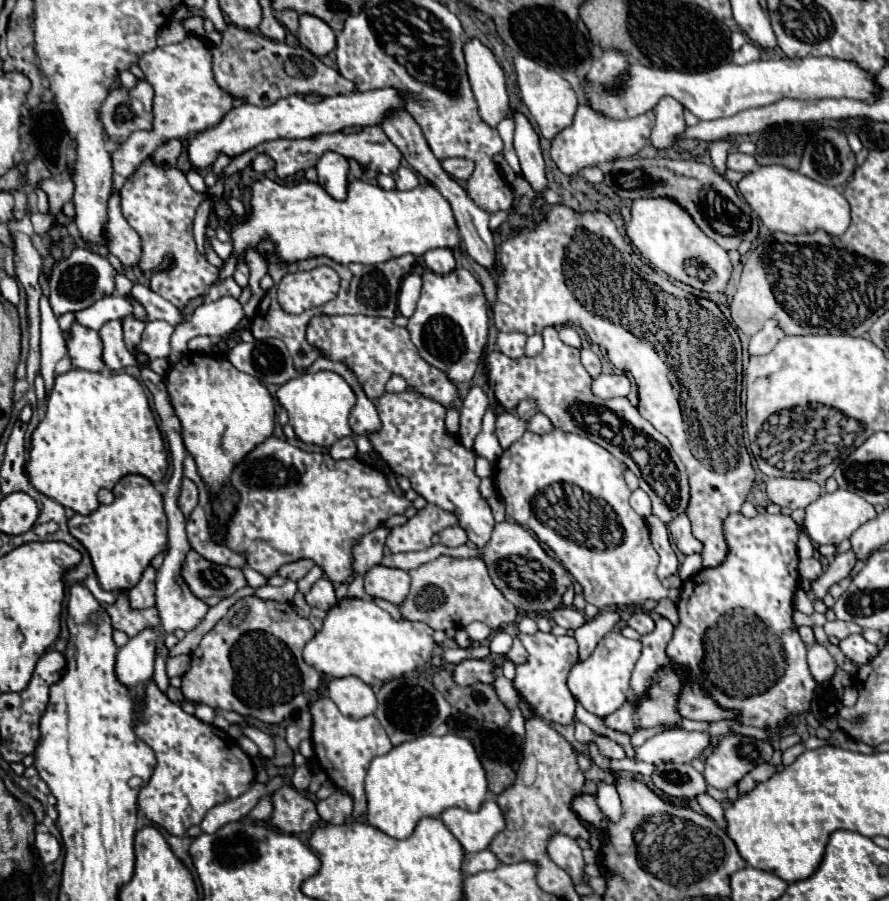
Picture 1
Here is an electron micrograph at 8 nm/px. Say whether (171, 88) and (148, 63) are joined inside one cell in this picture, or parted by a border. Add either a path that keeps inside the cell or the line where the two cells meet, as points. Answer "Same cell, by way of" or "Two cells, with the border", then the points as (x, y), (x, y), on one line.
Same cell, by way of (160, 76)

